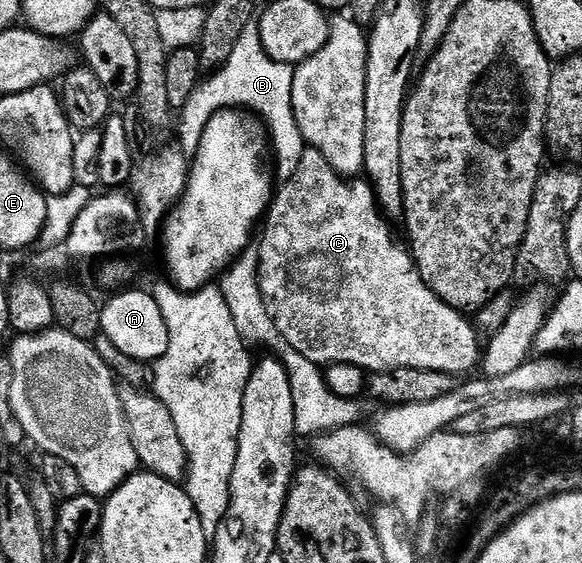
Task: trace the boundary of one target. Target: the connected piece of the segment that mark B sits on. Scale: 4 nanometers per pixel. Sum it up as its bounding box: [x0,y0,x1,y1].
[177,25,306,176]

